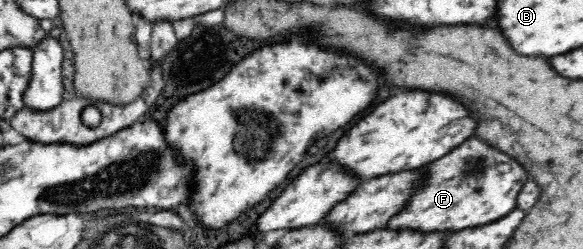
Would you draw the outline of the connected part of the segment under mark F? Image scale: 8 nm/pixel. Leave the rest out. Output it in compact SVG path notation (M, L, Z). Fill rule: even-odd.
M476 137L422 170L426 170L426 181L416 191L410 206L390 219L388 228L406 227L422 232L448 230L454 233L495 222L516 209L518 193L530 179L530 173L518 160ZM482 149L486 149L486 153L482 153Z

